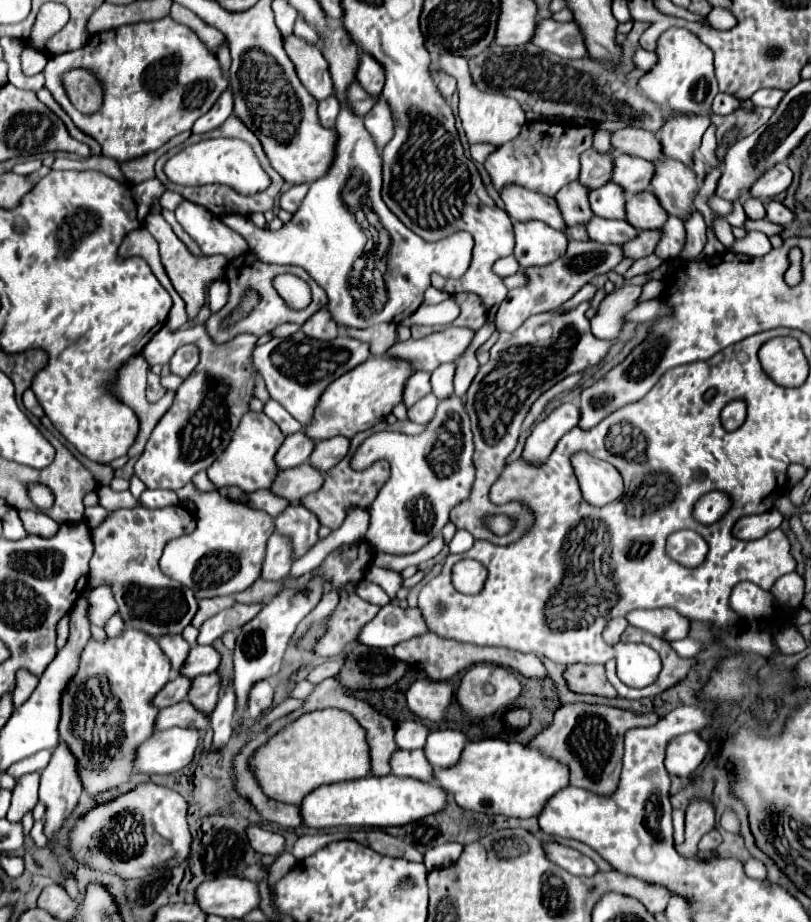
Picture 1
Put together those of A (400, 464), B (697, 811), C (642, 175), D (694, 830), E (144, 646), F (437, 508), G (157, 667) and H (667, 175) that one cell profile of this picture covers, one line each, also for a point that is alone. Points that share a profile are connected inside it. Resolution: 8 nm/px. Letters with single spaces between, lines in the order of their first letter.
A F
B D
C
E G
H

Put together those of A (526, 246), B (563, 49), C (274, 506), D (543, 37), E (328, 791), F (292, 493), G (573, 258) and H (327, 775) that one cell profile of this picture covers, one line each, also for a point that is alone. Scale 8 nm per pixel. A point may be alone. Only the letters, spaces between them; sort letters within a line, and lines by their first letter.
A
B D
C
E
F
G
H

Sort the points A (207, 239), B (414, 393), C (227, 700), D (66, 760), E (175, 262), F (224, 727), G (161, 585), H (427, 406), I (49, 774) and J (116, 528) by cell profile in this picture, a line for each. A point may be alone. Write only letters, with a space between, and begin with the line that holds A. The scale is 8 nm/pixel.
A
B
C F
D I
E
G J
H

